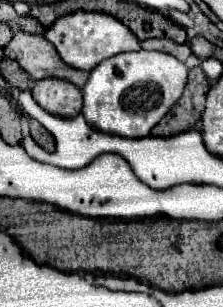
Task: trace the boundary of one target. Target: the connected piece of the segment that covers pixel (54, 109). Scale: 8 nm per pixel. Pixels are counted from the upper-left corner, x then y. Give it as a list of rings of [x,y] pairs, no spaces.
[[[42,78],[32,84],[34,100],[56,116],[76,116],[82,110],[82,92],[68,80],[62,78]]]

